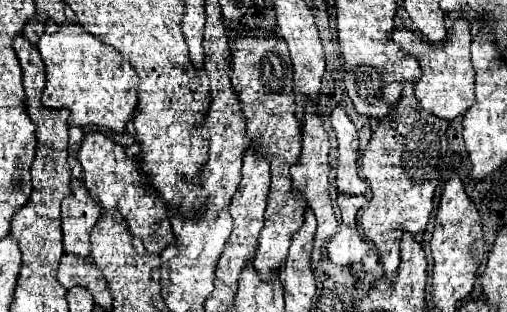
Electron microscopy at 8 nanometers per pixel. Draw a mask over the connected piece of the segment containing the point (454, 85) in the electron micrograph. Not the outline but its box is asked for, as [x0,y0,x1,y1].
[413,22,475,120]

